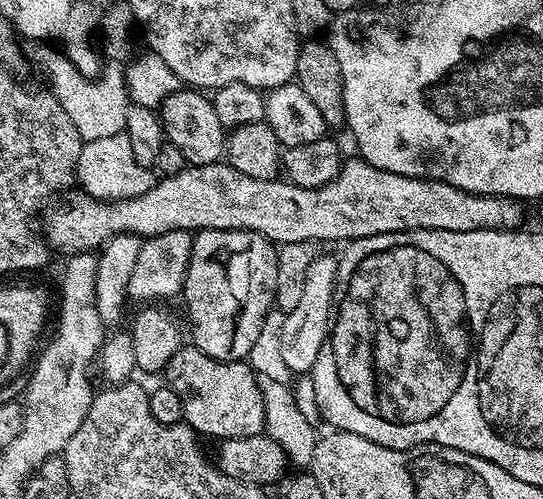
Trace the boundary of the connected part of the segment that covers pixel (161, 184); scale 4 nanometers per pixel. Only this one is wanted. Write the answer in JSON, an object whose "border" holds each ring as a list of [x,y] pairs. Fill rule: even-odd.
{"border":[[[354,157],[340,166],[337,177],[320,187],[305,189],[282,178],[258,179],[245,173],[237,173],[226,161],[201,165],[188,165],[173,177],[162,177],[141,197],[104,201],[92,195],[78,193],[68,203],[63,203],[47,219],[45,242],[48,248],[64,251],[64,256],[77,255],[81,251],[94,252],[114,235],[160,235],[170,231],[255,231],[272,243],[292,243],[319,239],[364,239],[381,233],[398,231],[513,231],[524,226],[524,204],[505,195],[474,195],[465,189],[457,189],[436,179],[414,179],[401,173],[389,173],[366,163],[362,157]]]}

